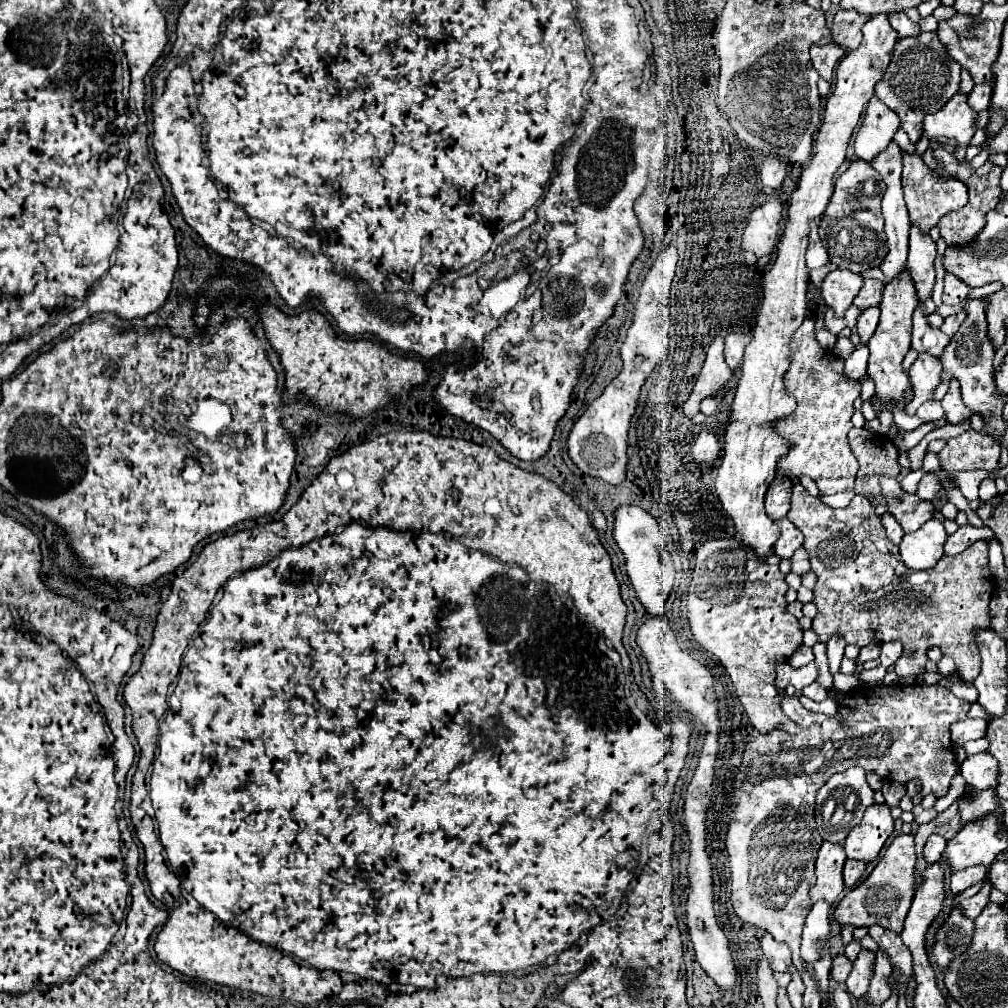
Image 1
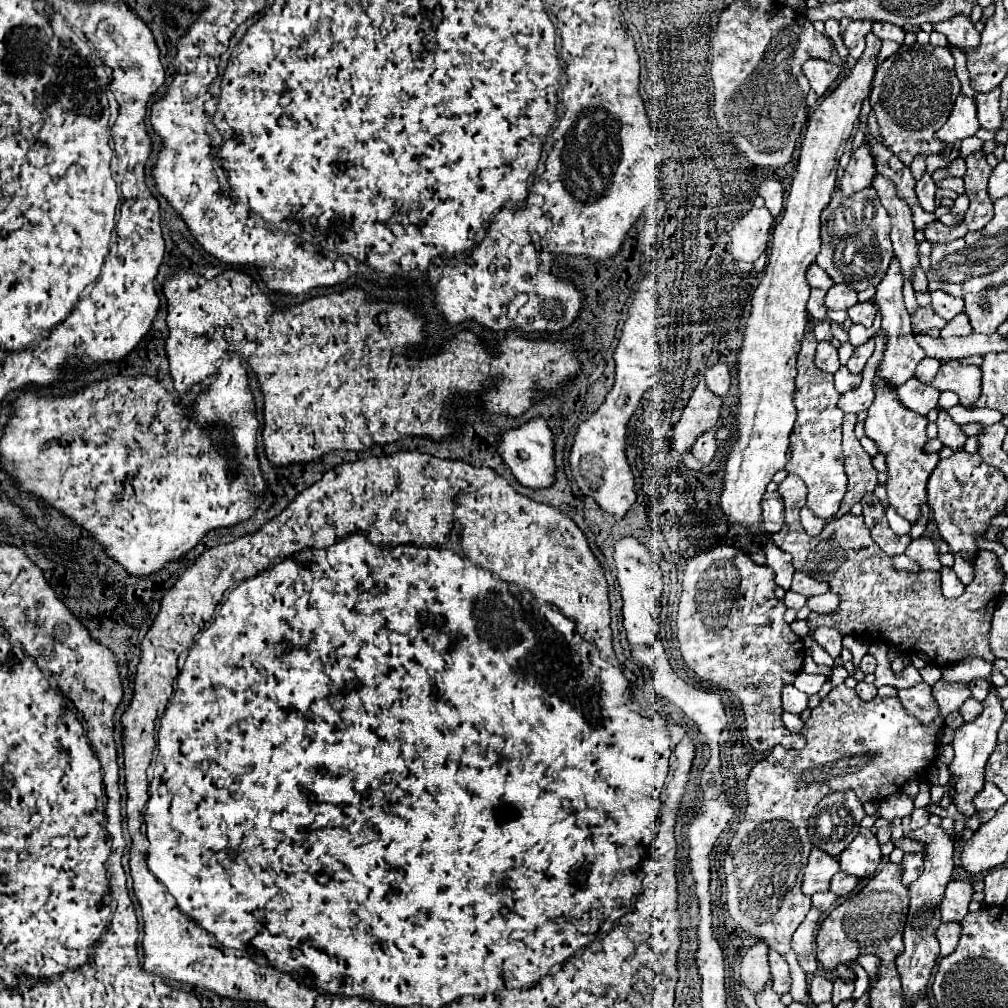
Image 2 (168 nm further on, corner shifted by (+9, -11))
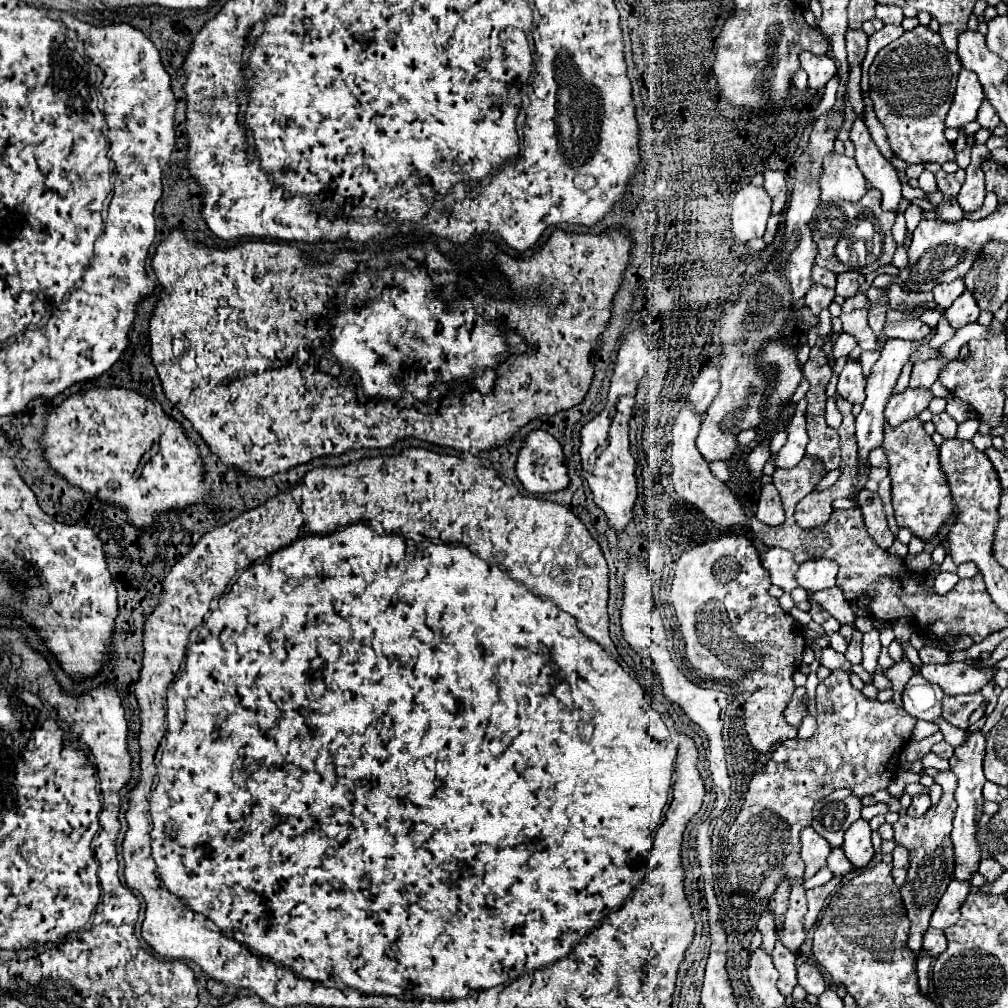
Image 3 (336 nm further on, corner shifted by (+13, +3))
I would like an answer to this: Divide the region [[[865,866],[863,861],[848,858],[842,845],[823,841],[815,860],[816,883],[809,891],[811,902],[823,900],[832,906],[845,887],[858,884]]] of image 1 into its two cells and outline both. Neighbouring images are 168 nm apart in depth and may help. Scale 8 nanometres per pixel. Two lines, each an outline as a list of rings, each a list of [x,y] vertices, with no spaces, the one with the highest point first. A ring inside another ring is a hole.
[[[829,841],[822,842],[815,860],[816,883],[809,891],[812,903],[823,900],[832,906],[839,899],[846,887],[842,872],[847,858],[842,845]]]
[[[847,858],[842,872],[844,885],[846,885],[846,887],[854,888],[854,886],[858,884],[859,879],[861,879],[864,872],[863,870],[866,868],[865,866],[866,865],[863,861]]]

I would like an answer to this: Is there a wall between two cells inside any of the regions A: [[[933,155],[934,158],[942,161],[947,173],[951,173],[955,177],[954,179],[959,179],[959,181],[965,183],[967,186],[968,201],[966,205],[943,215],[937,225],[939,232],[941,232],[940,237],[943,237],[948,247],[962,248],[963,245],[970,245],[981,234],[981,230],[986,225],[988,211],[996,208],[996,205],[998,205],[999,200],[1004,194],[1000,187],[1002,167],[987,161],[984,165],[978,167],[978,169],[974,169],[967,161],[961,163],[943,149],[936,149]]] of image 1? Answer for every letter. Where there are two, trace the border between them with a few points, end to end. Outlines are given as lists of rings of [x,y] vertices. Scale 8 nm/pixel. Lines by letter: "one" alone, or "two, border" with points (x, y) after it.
A: one

